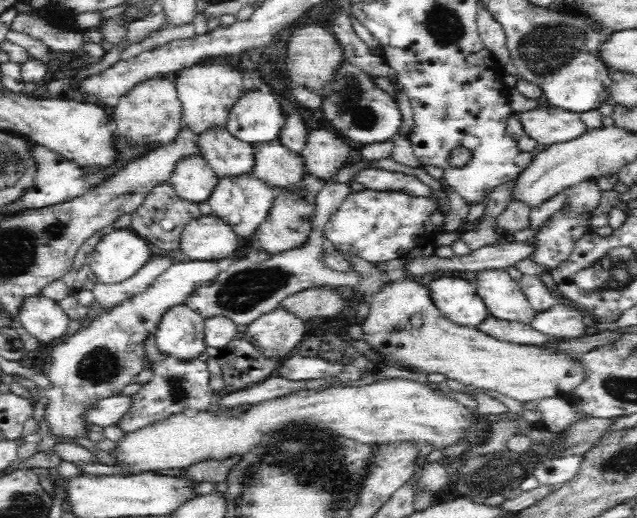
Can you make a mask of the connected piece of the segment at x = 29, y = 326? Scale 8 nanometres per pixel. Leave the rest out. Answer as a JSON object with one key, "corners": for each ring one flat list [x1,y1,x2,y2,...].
{"corners":[[40,295,23,303,19,319,21,326,43,344,63,338,70,320,58,302]]}

